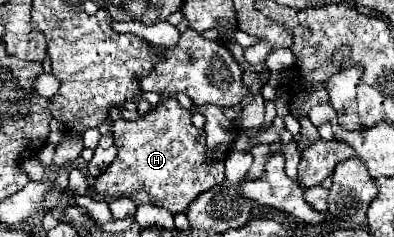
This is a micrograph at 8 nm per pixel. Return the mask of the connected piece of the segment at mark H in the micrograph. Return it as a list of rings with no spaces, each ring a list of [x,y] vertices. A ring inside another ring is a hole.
[[[167,99],[165,103],[157,105],[155,111],[147,113],[145,117],[137,121],[125,121],[119,119],[113,123],[113,139],[117,147],[117,159],[111,163],[111,167],[101,173],[97,179],[93,179],[93,189],[103,195],[111,197],[125,197],[133,191],[147,191],[157,205],[169,209],[173,215],[187,211],[187,205],[203,191],[219,185],[225,179],[225,167],[223,161],[215,161],[215,167],[207,167],[207,149],[205,149],[205,131],[197,129],[191,123],[191,111],[181,109],[175,99]]]

